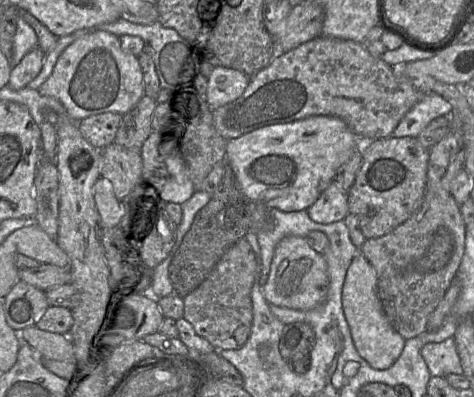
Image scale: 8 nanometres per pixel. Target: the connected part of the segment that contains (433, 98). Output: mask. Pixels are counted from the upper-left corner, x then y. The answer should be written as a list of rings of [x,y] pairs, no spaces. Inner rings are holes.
[[[426,92],[423,99],[405,114],[390,137],[417,138],[432,120],[452,111],[452,105],[442,96]]]

